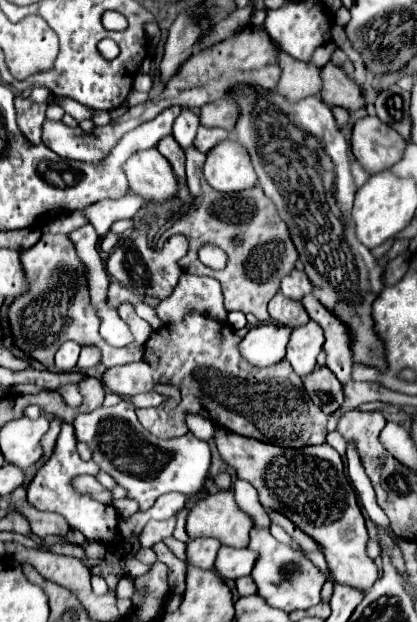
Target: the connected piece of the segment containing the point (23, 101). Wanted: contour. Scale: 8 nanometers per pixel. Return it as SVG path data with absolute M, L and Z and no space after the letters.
M16 96L16 116L18 116L18 126L24 132L26 140L30 144L40 144L42 138L42 124L46 120L46 108L48 104L38 104L32 102L28 96Z

